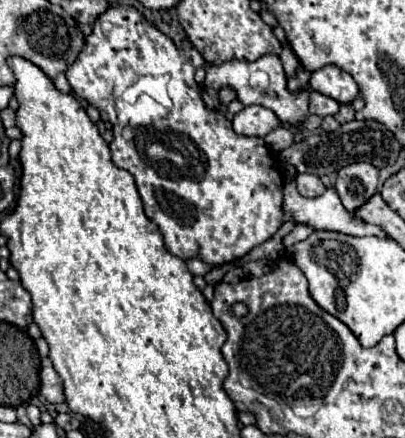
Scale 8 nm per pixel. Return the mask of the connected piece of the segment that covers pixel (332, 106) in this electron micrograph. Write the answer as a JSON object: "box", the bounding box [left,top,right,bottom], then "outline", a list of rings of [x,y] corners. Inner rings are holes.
{"box":[309,91,339,117],"outline":[[[309,91],[309,113],[325,117],[325,115],[335,115],[339,109],[339,103],[333,101],[331,97],[325,97],[317,91]]]}

